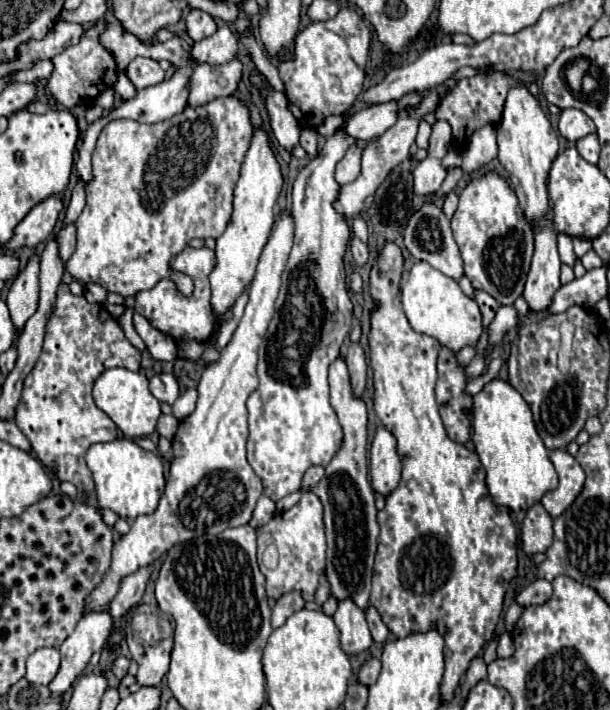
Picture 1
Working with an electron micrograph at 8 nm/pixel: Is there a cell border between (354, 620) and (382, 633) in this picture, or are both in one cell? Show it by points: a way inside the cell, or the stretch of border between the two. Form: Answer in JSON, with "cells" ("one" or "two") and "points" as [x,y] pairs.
{"cells":"two","points":[[364,610],[365,618],[368,622],[368,627],[370,628],[371,636],[373,637],[373,642]]}

